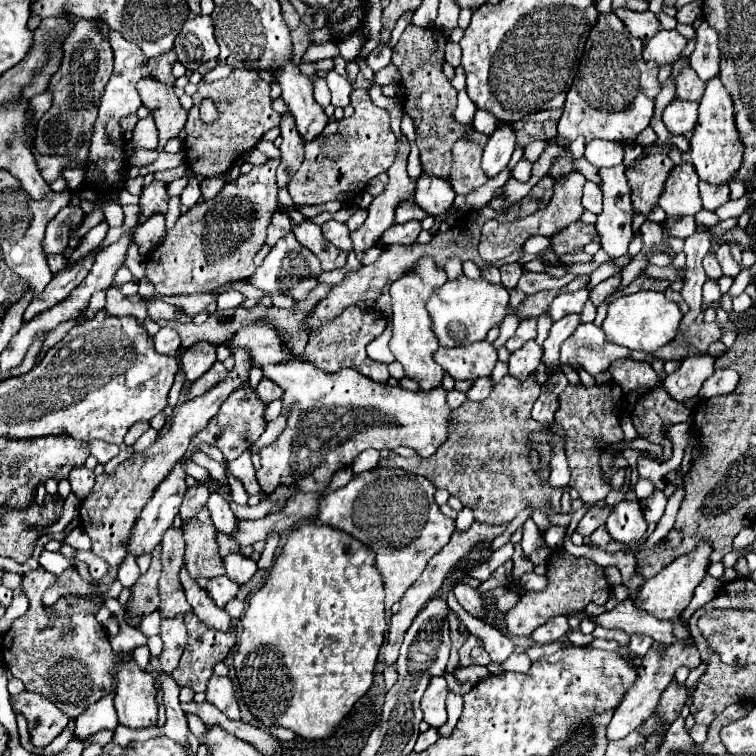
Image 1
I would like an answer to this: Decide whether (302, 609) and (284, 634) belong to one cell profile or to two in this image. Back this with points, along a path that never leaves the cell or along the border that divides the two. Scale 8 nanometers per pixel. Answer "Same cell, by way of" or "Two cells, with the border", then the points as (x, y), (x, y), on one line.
Same cell, by way of (296, 623)

